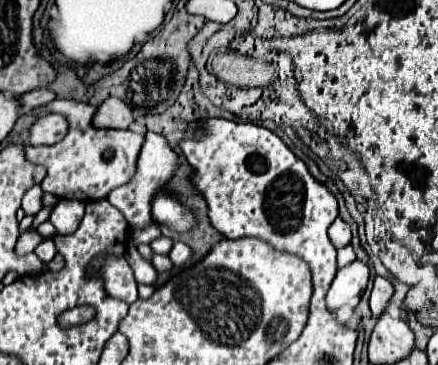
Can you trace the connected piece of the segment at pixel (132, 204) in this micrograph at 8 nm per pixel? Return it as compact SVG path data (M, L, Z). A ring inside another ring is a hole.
M146 132L146 142L144 142L144 146L140 150L140 156L138 156L136 176L126 186L120 186L120 188L112 190L108 194L108 202L112 206L116 206L126 216L126 220L128 220L128 224L130 224L132 230L142 230L142 228L146 228L146 226L152 224L150 200L152 200L154 192L162 184L166 184L176 174L176 170L180 170L180 156L168 144L166 136L164 134L156 134L156 132Z

